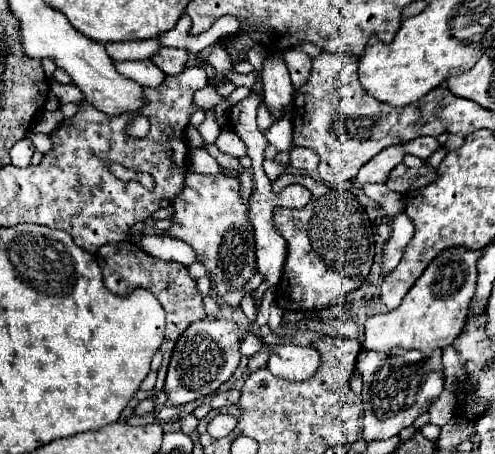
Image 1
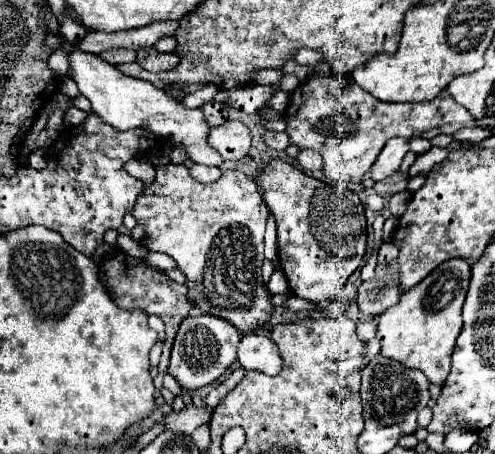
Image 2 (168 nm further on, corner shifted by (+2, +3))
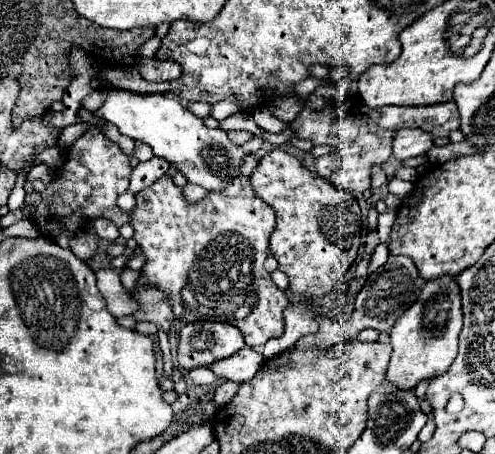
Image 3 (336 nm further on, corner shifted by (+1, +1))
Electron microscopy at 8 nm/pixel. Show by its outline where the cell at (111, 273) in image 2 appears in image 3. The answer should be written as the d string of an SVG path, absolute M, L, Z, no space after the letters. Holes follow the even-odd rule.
M145 287L135 289L135 295L139 301L139 311L133 315L135 321L151 321L169 331L171 323L175 321L175 315L165 295L157 289L145 289Z

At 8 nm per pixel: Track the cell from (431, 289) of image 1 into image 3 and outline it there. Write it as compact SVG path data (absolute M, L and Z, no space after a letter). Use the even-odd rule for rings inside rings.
M439 277L427 281L417 303L411 309L407 309L391 329L393 357L385 373L389 383L403 391L409 391L415 389L425 379L435 379L443 375L447 367L451 367L457 355L461 327L463 327L463 311L457 281L451 277Z

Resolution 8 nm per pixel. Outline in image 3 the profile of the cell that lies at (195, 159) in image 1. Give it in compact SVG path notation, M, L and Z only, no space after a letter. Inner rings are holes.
M185 185L183 187L183 197L187 199L187 203L199 203L205 195L207 195L207 191L199 185Z

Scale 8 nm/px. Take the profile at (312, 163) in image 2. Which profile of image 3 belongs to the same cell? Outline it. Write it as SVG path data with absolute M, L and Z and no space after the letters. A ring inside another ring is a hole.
M323 155L315 161L315 167L323 179L331 179L331 175L339 169L339 155Z

